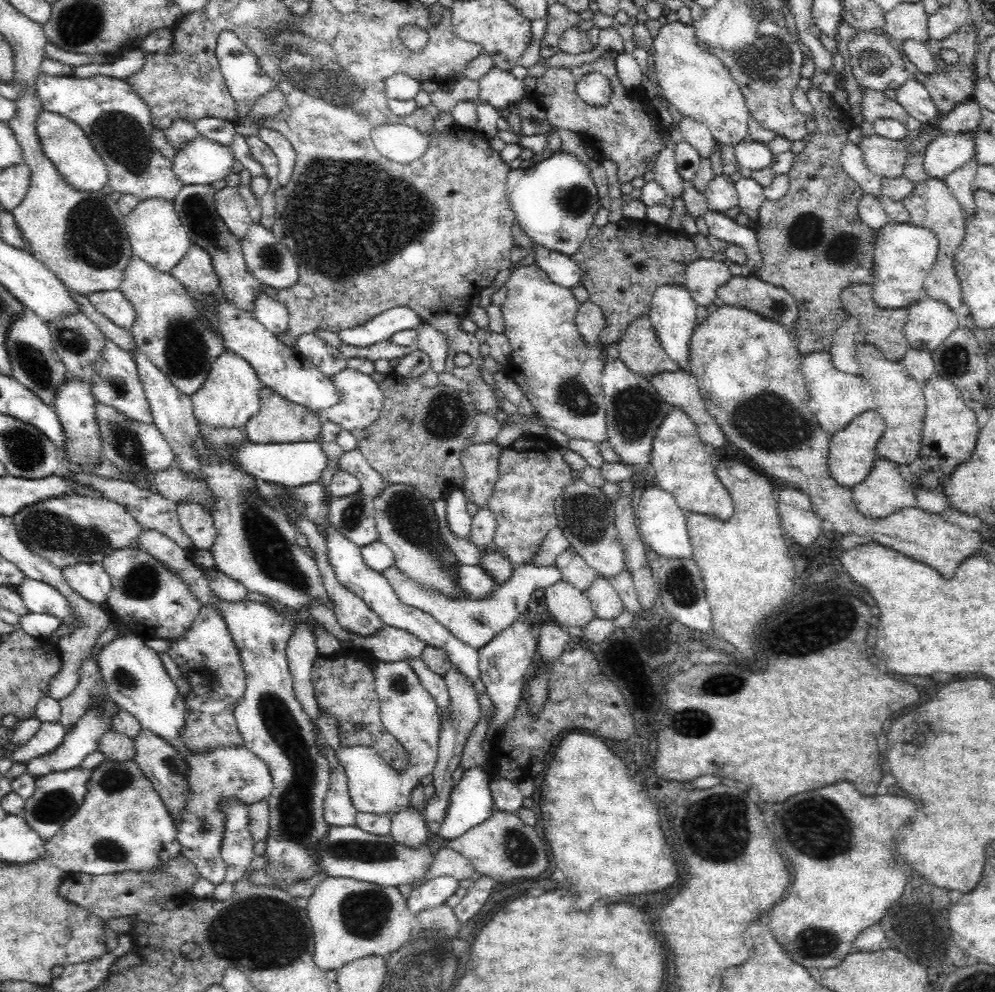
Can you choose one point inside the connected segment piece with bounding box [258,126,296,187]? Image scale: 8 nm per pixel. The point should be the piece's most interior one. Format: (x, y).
(282, 148)

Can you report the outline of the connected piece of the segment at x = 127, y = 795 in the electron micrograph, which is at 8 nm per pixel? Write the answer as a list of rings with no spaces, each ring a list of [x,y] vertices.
[[[106,760],[90,772],[88,794],[82,806],[62,826],[53,838],[45,841],[45,857],[66,873],[85,873],[91,876],[115,874],[121,871],[158,874],[164,865],[182,855],[176,831],[169,812],[154,787],[135,761],[114,762]]]

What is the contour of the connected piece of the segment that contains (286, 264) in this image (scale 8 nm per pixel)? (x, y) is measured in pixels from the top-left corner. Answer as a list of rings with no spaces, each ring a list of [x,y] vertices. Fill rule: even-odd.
[[[260,223],[250,225],[246,236],[239,241],[247,269],[258,282],[274,290],[288,288],[296,282],[298,267],[294,257],[271,229]]]

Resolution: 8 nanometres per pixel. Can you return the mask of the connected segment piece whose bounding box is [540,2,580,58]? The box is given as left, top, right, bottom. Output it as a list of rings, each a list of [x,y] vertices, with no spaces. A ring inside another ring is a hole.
[[[550,2],[547,29],[541,40],[541,58],[550,58],[559,51],[559,40],[564,31],[579,24],[579,14],[568,10],[562,3]]]

